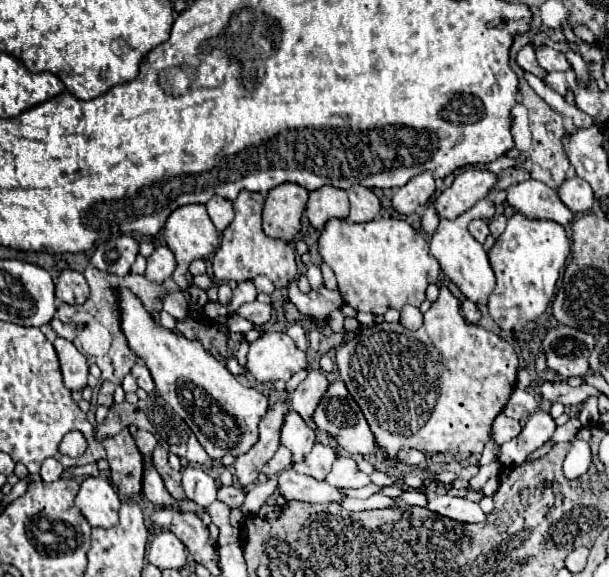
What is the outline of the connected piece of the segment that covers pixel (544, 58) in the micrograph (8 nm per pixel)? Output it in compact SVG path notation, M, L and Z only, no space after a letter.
M544 46L542 50L536 52L536 58L538 58L538 64L548 70L548 72L554 72L554 70L570 70L570 62L566 60L566 56L550 46Z

